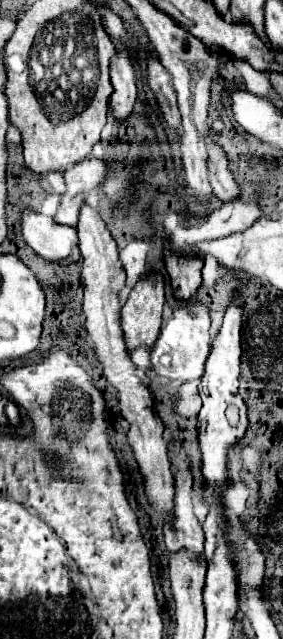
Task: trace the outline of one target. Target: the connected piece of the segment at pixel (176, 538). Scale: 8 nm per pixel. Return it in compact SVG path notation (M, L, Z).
M170 442L172 462L176 466L176 496L174 496L174 520L164 524L164 544L170 554L188 550L196 556L204 552L204 532L198 518L192 512L192 474L188 470L188 460L180 450L178 442Z

